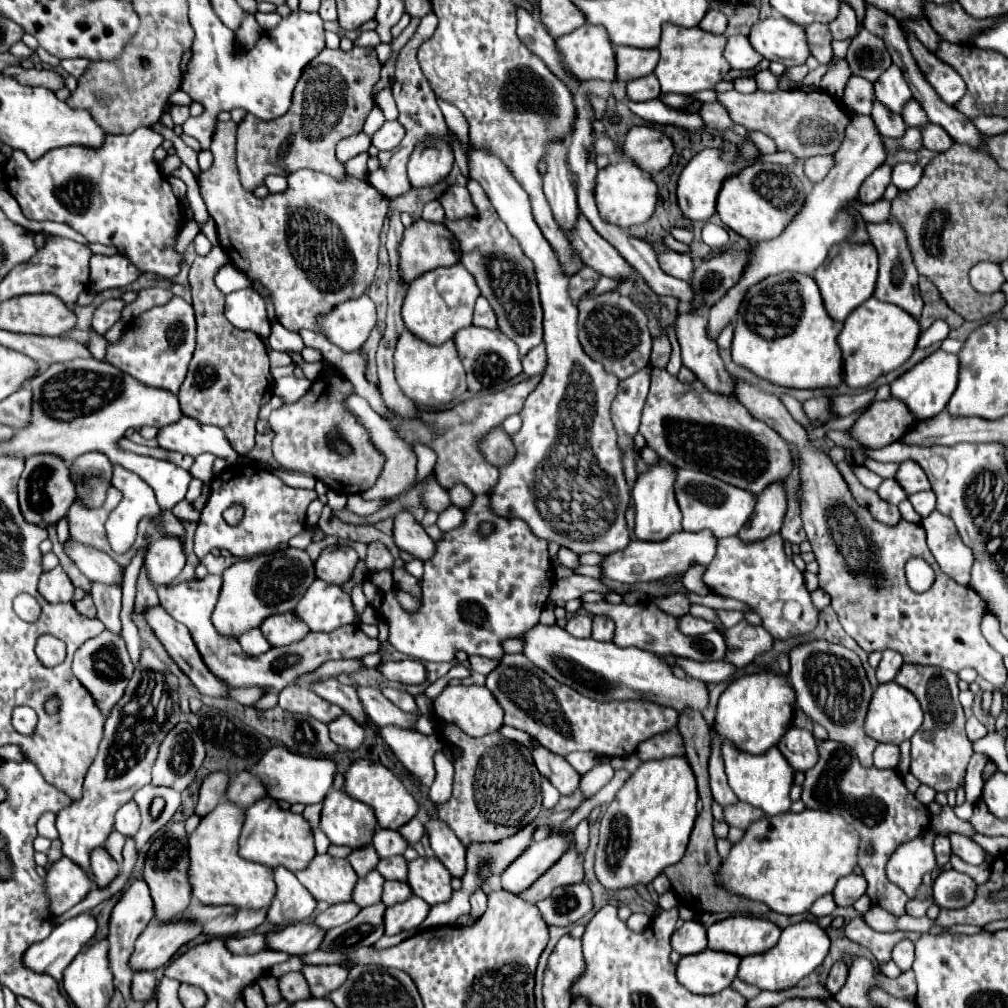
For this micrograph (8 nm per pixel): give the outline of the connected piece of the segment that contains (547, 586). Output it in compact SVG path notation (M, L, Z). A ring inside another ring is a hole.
M488 493L474 495L470 507L462 509L464 519L456 529L450 529L436 541L436 553L432 559L424 563L422 577L422 603L420 609L408 613L400 607L393 586L393 576L388 570L370 574L363 583L363 592L367 603L375 609L382 619L388 623L388 643L400 653L420 659L420 661L452 662L456 651L466 651L468 655L482 655L488 659L500 659L504 655L502 643L506 639L522 637L532 625L538 623L544 603L550 595L554 583L554 567L548 555L548 541L540 541L540 537L532 537L532 529L524 525L518 517L494 517L488 505ZM492 519L496 531L490 537L478 535L478 523Z

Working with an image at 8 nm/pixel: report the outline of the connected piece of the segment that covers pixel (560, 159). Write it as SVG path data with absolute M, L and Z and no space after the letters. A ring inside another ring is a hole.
M552 143L548 145L546 153L548 171L544 173L544 195L550 203L554 221L558 223L560 231L564 235L570 235L580 209L576 203L576 191L570 181L570 169L566 167L566 145L564 143Z

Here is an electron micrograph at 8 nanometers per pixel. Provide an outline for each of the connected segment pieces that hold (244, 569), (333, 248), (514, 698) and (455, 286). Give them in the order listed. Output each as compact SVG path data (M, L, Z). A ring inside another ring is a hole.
M286 547L248 561L238 561L222 573L222 589L212 613L212 623L218 633L240 637L242 633L258 627L270 615L294 611L314 577L314 563L302 549Z
M228 121L228 123L218 123L216 125L216 133L214 133L214 139L212 139L212 155L214 155L214 163L208 171L200 171L200 175L196 177L198 181L198 189L200 189L200 195L208 207L208 213L210 217L214 217L216 221L216 229L218 229L218 237L220 237L220 245L222 249L226 251L226 255L230 257L230 261L242 269L250 279L258 279L264 287L270 289L272 293L272 299L274 299L274 307L276 307L276 317L278 321L290 329L290 331L298 331L298 329L312 329L316 331L316 317L320 313L326 313L328 309L332 309L332 305L338 305L340 301L346 301L346 299L352 299L352 297L360 297L366 293L366 289L370 287L370 283L374 281L374 275L376 275L376 269L380 265L378 261L378 247L380 247L380 233L382 233L382 225L384 225L384 219L386 219L386 213L388 213L388 199L378 193L376 189L372 189L372 185L368 185L368 181L360 181L356 177L346 177L344 181L336 181L324 173L318 173L318 171L312 171L312 169L300 169L296 173L292 173L288 177L288 189L284 193L268 193L266 197L256 197L254 193L250 191L244 191L242 185L240 185L240 175L236 173L236 123L234 121Z
M522 653L516 655L504 655L498 663L498 667L486 677L486 687L494 693L496 701L504 709L504 723L516 729L522 729L530 735L534 735L546 749L550 749L556 755L566 757L572 751L594 751L604 757L626 757L636 751L636 745L656 733L662 733L666 729L672 729L676 725L678 711L670 707L660 707L650 701L612 701L612 703L600 703L594 699L588 699L580 695L578 691L570 689L564 683L558 683L548 673L536 669L532 661L528 661Z
M456 263L452 267L438 267L428 273L422 273L410 283L406 291L402 305L404 325L418 339L430 345L442 345L444 341L452 339L458 329L472 325L472 311L478 295L480 291L476 287L476 281L464 269L462 263Z

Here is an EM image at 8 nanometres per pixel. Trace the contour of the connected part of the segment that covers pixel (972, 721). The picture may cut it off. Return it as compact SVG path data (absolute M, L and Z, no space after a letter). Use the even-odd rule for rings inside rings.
M970 717L966 721L966 733L968 733L970 741L978 741L978 739L982 739L988 733L988 729L976 717Z

